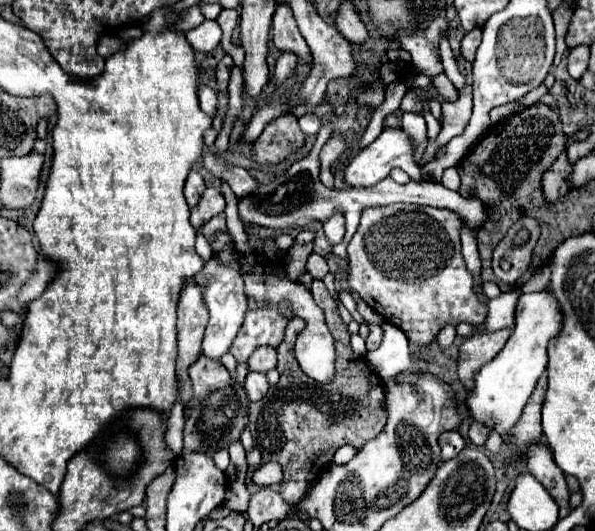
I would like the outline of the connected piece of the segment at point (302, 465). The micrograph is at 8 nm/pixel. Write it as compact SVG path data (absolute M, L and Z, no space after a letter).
M313 280L311 294L323 308L327 326L335 338L335 378L329 384L317 384L307 374L303 374L299 362L293 356L293 340L297 336L295 320L295 326L287 326L285 340L277 346L277 386L269 390L269 396L265 396L265 400L253 402L249 408L249 430L253 434L255 448L261 450L263 462L279 462L283 468L285 478L279 484L273 484L273 488L287 504L297 504L305 496L315 476L319 476L319 472L331 464L333 454L339 446L353 444L361 448L367 440L375 438L387 422L383 382L375 372L367 368L365 358L353 352L347 326L341 322L335 300L321 280Z

